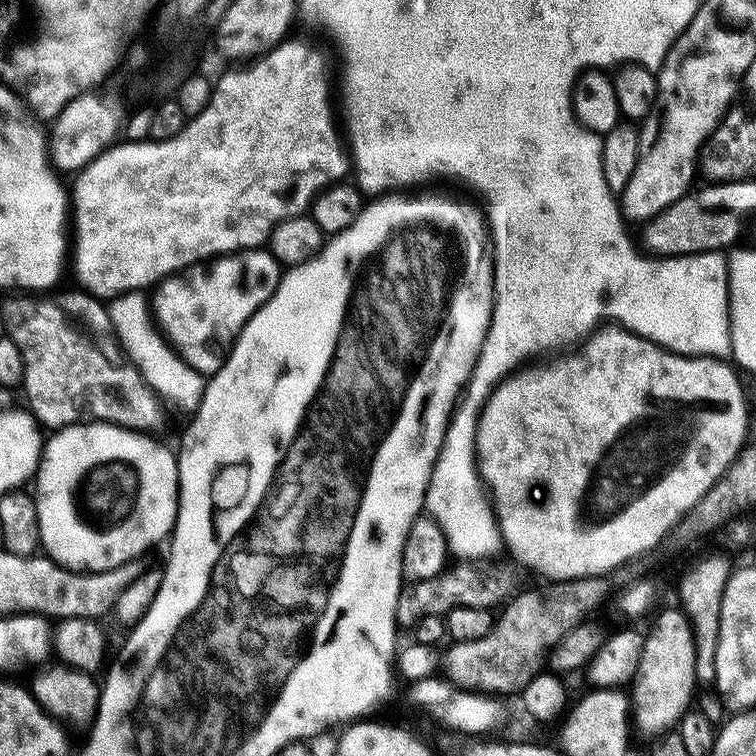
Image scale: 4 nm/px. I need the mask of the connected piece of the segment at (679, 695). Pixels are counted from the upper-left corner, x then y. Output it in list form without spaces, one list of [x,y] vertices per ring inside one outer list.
[[[673,606],[653,622],[644,638],[642,658],[630,685],[630,712],[635,727],[637,724],[642,731],[655,734],[675,729],[689,711],[688,703],[691,705],[694,700],[692,691],[697,688],[695,638],[692,637],[691,623],[679,607]]]

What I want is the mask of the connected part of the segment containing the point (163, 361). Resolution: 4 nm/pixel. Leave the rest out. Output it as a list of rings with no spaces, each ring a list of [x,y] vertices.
[[[143,291],[124,292],[121,296],[111,297],[106,307],[113,333],[120,347],[124,349],[124,355],[140,371],[144,381],[157,396],[165,401],[170,400],[174,407],[181,408],[187,414],[195,413],[204,397],[205,377],[195,372],[168,343],[154,319],[149,297]]]

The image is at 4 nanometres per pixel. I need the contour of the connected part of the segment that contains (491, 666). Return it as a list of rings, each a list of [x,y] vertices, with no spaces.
[[[607,575],[587,576],[581,580],[561,580],[549,583],[548,588],[532,588],[529,592],[517,591],[503,605],[502,614],[493,621],[490,634],[477,641],[453,643],[446,654],[445,677],[456,688],[477,691],[495,696],[510,692],[519,693],[543,669],[546,655],[576,624],[581,623],[608,596]]]

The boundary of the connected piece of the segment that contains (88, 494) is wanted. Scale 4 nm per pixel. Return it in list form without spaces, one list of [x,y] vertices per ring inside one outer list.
[[[81,422],[70,424],[51,433],[52,436],[43,441],[40,454],[40,467],[36,469],[34,485],[34,499],[38,510],[38,522],[40,523],[40,543],[49,560],[56,561],[63,568],[71,572],[105,572],[114,570],[131,560],[140,560],[143,552],[148,552],[159,540],[167,541],[176,527],[176,512],[180,509],[180,466],[178,456],[164,444],[152,440],[151,435],[137,432],[130,428],[120,428],[117,424],[105,424],[103,422]]]

